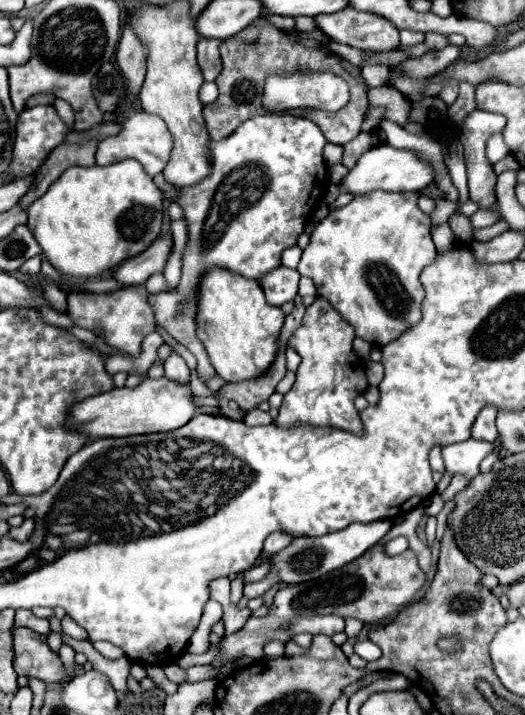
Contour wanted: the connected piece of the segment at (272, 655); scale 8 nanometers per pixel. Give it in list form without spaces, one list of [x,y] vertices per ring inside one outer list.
[[[270,639],[266,645],[264,645],[264,657],[266,659],[276,659],[282,655],[282,641],[278,639]]]

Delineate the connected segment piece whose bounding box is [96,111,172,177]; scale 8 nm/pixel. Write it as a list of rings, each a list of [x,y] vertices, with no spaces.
[[[140,111],[140,113],[134,113],[126,119],[126,129],[122,129],[118,135],[106,137],[98,143],[96,163],[108,165],[108,163],[114,163],[120,159],[136,159],[144,167],[144,171],[154,177],[156,173],[162,173],[162,169],[166,167],[170,147],[172,147],[172,139],[168,135],[168,129],[164,127],[164,121],[156,115]]]

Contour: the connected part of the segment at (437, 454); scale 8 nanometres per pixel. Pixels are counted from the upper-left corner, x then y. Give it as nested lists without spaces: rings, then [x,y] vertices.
[[[434,445],[430,451],[430,467],[434,473],[434,481],[438,483],[442,473],[444,473],[444,461],[442,461],[442,447],[440,445]]]

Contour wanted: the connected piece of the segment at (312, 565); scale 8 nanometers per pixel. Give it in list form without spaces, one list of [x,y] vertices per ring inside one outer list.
[[[374,521],[374,523],[352,523],[346,529],[322,535],[322,537],[300,537],[294,539],[284,551],[276,553],[270,557],[272,561],[272,571],[268,573],[266,579],[256,581],[256,583],[246,583],[244,585],[244,595],[248,599],[260,597],[264,595],[272,585],[276,583],[304,583],[304,581],[312,581],[318,579],[320,575],[326,575],[328,571],[342,567],[346,563],[350,563],[352,559],[360,557],[368,547],[376,545],[388,531],[390,531],[390,521]]]

